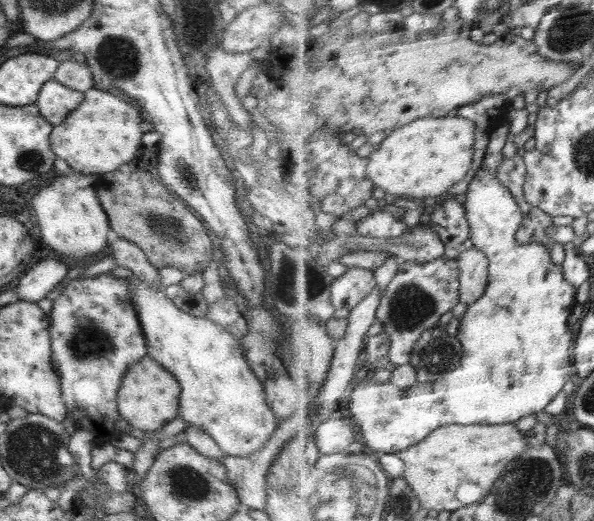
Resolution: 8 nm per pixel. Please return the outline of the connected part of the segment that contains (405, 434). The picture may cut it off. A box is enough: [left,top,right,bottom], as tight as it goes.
[350,124,578,453]

